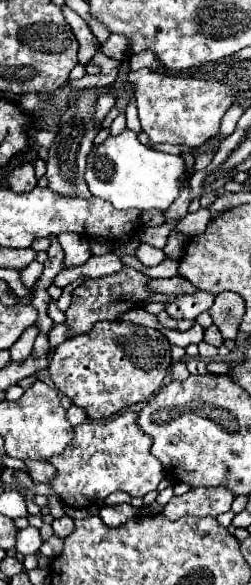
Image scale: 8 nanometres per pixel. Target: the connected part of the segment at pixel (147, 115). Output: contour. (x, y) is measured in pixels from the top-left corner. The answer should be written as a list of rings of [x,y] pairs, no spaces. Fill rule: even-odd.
[[[147,68],[129,72],[129,82],[135,84],[135,102],[139,110],[141,128],[153,144],[167,142],[199,148],[205,140],[217,134],[223,114],[233,104],[233,92],[223,82],[163,76]]]

